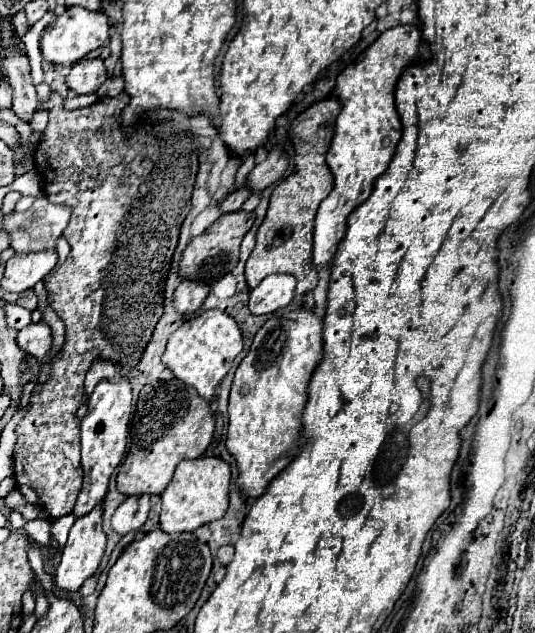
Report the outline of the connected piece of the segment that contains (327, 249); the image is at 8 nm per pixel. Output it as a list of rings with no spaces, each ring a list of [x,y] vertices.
[[[399,25],[383,31],[373,45],[369,45],[357,63],[345,67],[335,79],[335,95],[341,111],[335,119],[335,133],[327,151],[327,165],[335,177],[335,187],[319,205],[313,233],[313,263],[329,267],[337,243],[343,239],[349,213],[361,205],[373,181],[387,169],[395,145],[401,139],[401,121],[395,109],[395,83],[403,67],[415,57],[429,59],[429,49],[415,25]]]

